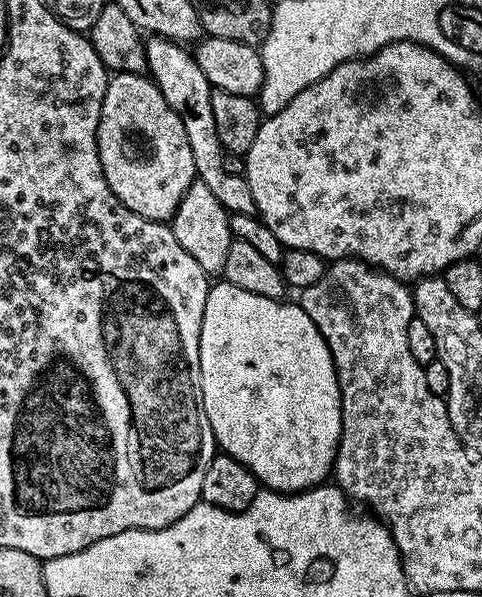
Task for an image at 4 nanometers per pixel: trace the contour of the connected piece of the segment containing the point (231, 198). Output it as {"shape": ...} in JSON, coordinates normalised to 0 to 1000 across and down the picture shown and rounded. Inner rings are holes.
{"shape":[[[313,60],[303,69],[305,121],[311,132],[334,151],[342,171],[376,198],[376,211],[384,211],[384,224],[392,231],[392,245],[400,250],[400,278],[411,302],[425,305],[434,318],[459,338],[459,345],[481,363],[523,362],[537,353],[533,338],[525,338],[525,318],[517,318],[510,295],[467,291],[467,265],[463,263],[463,238],[450,231],[450,218],[459,211],[442,204],[448,178],[438,168],[438,141],[425,131],[417,111],[409,111],[402,92],[382,75],[359,67],[342,67],[336,60]]]}

